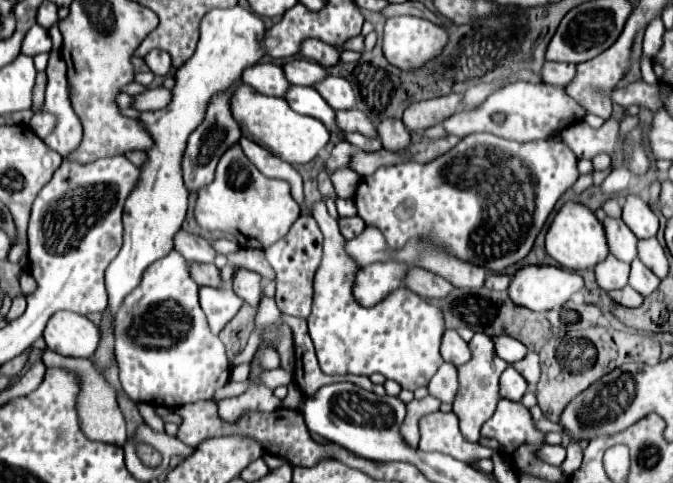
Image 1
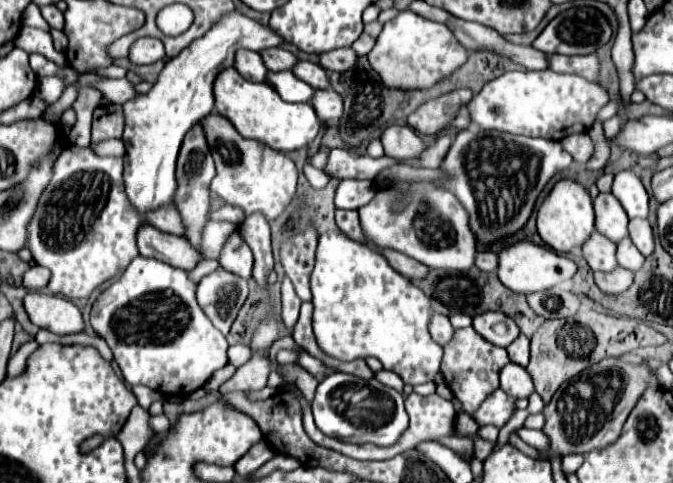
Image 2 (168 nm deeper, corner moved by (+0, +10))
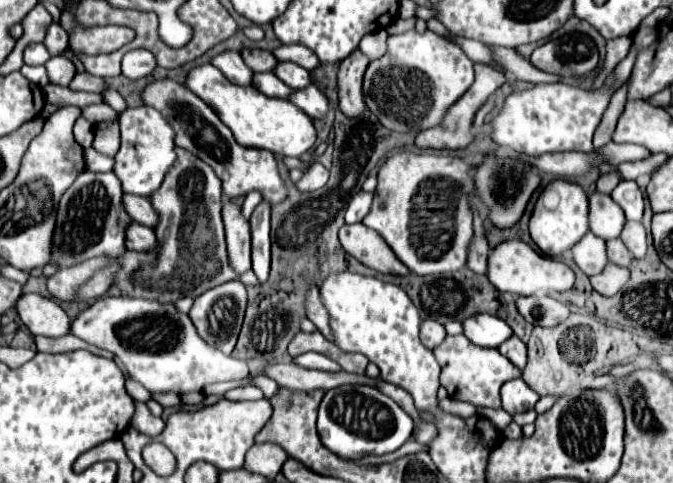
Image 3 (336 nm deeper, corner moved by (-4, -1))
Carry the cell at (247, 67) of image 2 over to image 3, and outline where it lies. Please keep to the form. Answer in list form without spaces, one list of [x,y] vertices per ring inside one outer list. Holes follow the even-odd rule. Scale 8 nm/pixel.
[[[223,51],[211,59],[211,65],[215,65],[231,83],[251,85],[253,71],[245,65],[239,51]]]

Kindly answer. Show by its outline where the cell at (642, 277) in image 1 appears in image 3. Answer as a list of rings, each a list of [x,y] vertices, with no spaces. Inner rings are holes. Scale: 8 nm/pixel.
[[[609,239],[607,241],[607,259],[611,263],[623,265],[623,267],[627,267],[631,263],[631,255],[629,255],[629,251],[621,239]]]

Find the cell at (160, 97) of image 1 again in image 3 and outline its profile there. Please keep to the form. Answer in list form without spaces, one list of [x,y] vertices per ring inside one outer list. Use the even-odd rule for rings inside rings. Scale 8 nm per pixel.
[[[45,85],[43,87],[45,97],[49,103],[53,105],[75,105],[75,107],[85,107],[91,103],[101,103],[101,95],[99,93],[83,93],[83,91],[71,91],[67,87],[59,87],[59,85]]]

